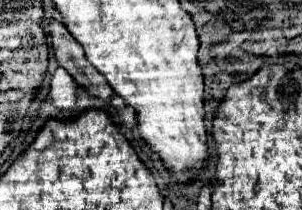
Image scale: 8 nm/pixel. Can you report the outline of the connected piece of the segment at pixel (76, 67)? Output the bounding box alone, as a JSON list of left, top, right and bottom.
[48,19,106,85]

